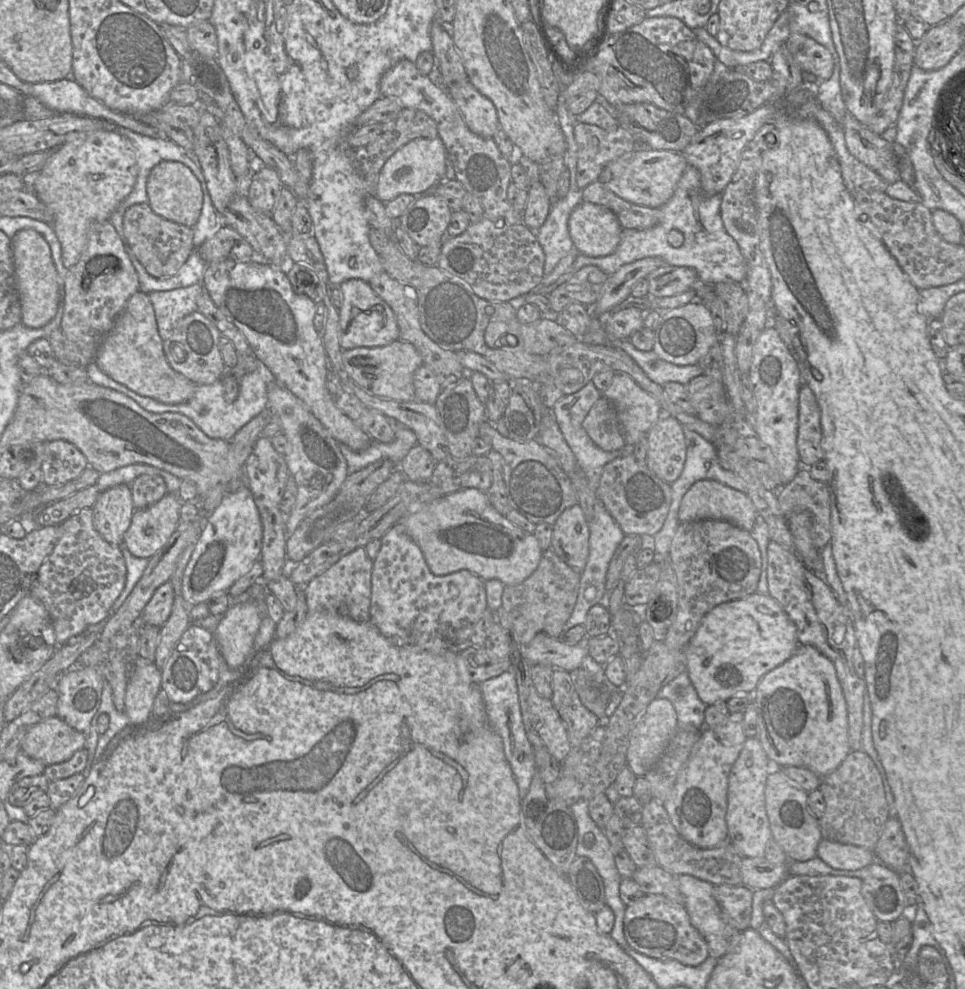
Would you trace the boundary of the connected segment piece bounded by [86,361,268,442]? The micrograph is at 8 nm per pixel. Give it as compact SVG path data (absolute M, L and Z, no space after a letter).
M95 361L91 362L86 369L90 382L129 396L149 412L174 412L182 414L190 418L210 438L222 439L228 442L233 439L234 435L244 425L268 407L268 382L263 379L263 376L258 370L246 371L240 375L239 395L233 402L227 402L224 399L226 392L222 381L219 379L209 385L196 385L193 396L184 403L165 404L150 397L139 395L125 385L116 382L103 372Z

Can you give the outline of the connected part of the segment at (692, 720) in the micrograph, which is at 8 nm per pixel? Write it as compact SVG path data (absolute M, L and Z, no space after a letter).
M686 672L663 686L658 698L667 699L673 704L677 713L678 727L690 725L697 728L705 727L704 712L707 705L699 699Z

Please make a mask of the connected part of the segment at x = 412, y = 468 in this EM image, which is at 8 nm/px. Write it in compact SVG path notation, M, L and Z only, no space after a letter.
M416 443L396 469L401 469L409 480L427 482L430 481L437 463L427 449Z

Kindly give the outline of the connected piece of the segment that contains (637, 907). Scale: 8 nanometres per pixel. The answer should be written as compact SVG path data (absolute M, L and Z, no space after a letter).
M645 894L626 906L623 932L628 945L635 951L660 960L677 960L688 966L698 966L710 955L708 945L691 924L684 906L663 895Z

